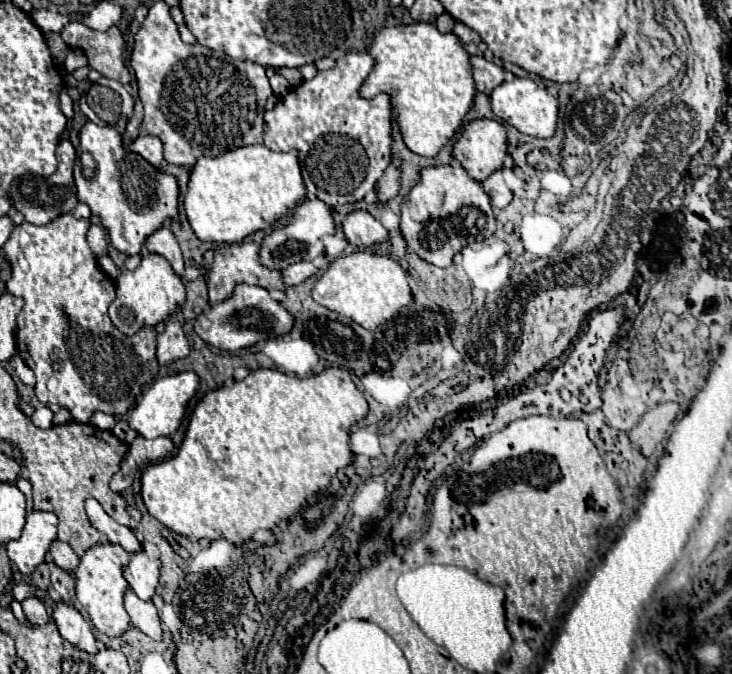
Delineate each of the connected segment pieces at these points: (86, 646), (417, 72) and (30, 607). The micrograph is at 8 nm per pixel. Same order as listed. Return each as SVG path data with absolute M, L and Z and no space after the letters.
M57 602L53 608L53 620L59 628L59 634L79 650L87 654L97 654L97 640L91 632L89 622L69 604Z
M415 22L415 24L399 24L383 28L381 32L373 34L369 44L369 54L375 58L375 68L365 80L361 94L365 98L373 98L379 92L387 92L393 100L393 108L397 108L397 122L401 126L401 134L409 150L419 156L437 156L437 152L455 136L459 130L465 114L473 106L475 98L475 82L471 76L471 62L469 62L469 48L461 44L461 38L453 32L439 32L435 24Z
M27 598L23 602L23 612L25 616L29 618L31 624L37 624L37 626L43 626L49 622L49 616L47 616L47 610L45 610L45 604L39 600L39 598Z

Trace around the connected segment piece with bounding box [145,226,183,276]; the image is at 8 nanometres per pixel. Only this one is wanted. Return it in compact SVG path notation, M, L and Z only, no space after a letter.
M163 226L155 234L151 234L145 242L145 248L153 254L159 254L159 256L167 258L167 262L173 266L175 274L183 276L183 256L181 256L179 244L177 244L177 240L175 240L169 226Z

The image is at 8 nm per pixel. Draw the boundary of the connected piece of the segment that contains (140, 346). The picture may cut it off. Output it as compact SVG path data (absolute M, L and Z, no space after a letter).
M63 214L45 226L23 222L11 232L1 250L13 266L7 290L25 300L25 306L17 316L17 350L37 376L35 394L43 404L59 404L71 412L75 422L85 424L95 412L111 416L127 414L159 372L153 330L145 330L145 336L125 336L111 324L107 308L115 298L115 282L97 266L97 258L85 238L87 230L89 220L77 220L73 214Z

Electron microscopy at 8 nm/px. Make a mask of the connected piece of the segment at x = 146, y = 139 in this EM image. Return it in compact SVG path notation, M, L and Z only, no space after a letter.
M141 134L139 138L135 138L131 144L129 144L129 150L141 154L145 160L149 160L153 166L161 166L163 162L163 144L157 136L151 136L151 134Z

